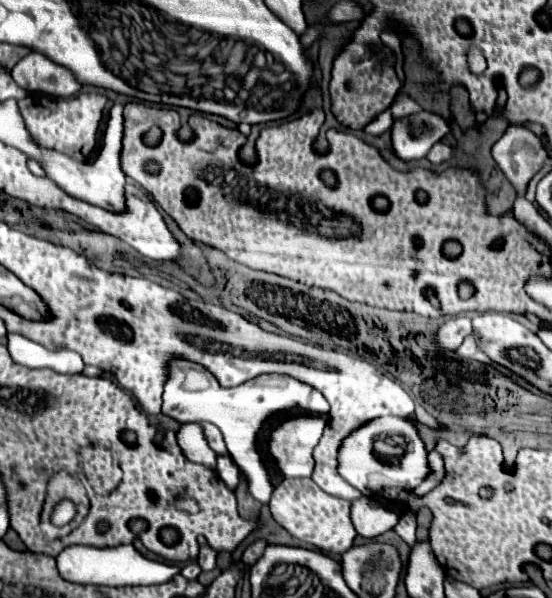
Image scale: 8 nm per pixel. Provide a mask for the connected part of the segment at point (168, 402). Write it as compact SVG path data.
M178 361L176 365L172 363L172 377L168 379L168 383L164 387L162 413L180 421L180 423L192 423L192 421L214 423L224 435L224 443L226 443L226 449L228 449L230 457L240 467L240 471L246 475L248 485L250 485L250 493L260 503L268 503L270 495L274 491L274 485L272 485L272 479L270 479L270 471L268 471L266 463L262 461L260 451L256 449L258 431L262 429L264 421L268 421L274 413L292 411L296 407L304 413L326 415L330 411L328 401L320 395L320 391L316 391L316 389L312 389L304 383L296 383L294 379L288 379L286 375L260 375L260 377L256 377L248 383L242 383L240 387L234 387L234 389L220 387L216 383L216 379L212 377L208 389L186 391L182 387L182 383L184 383L182 363L184 361Z

